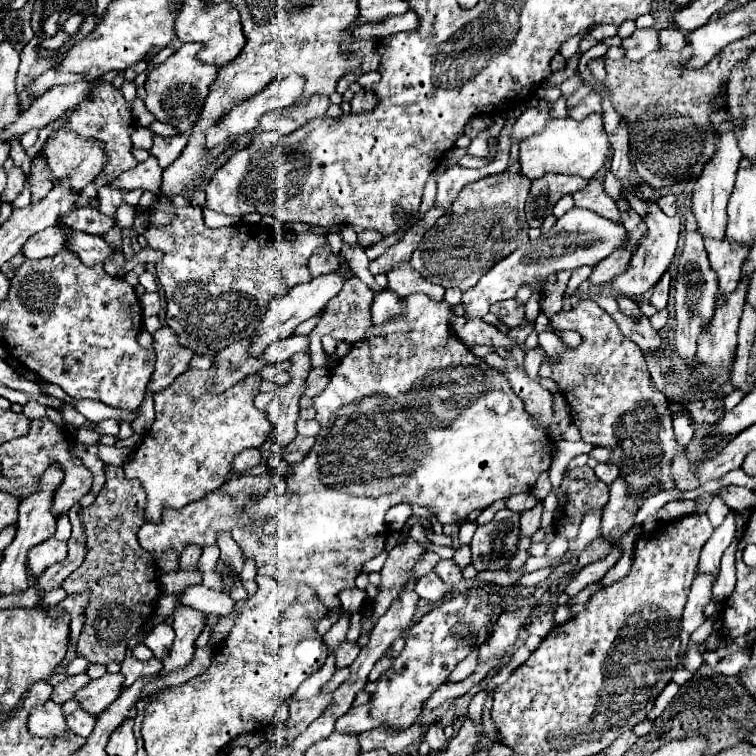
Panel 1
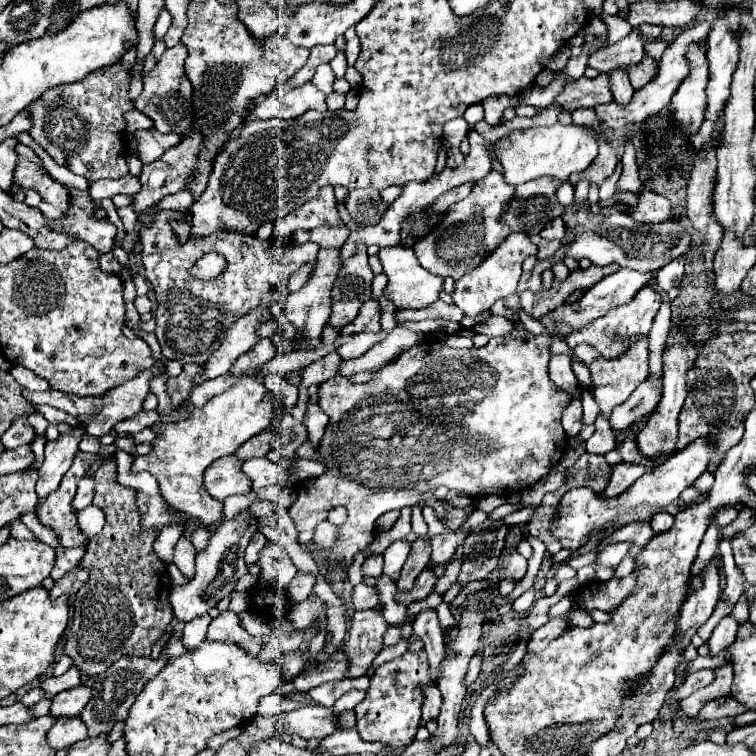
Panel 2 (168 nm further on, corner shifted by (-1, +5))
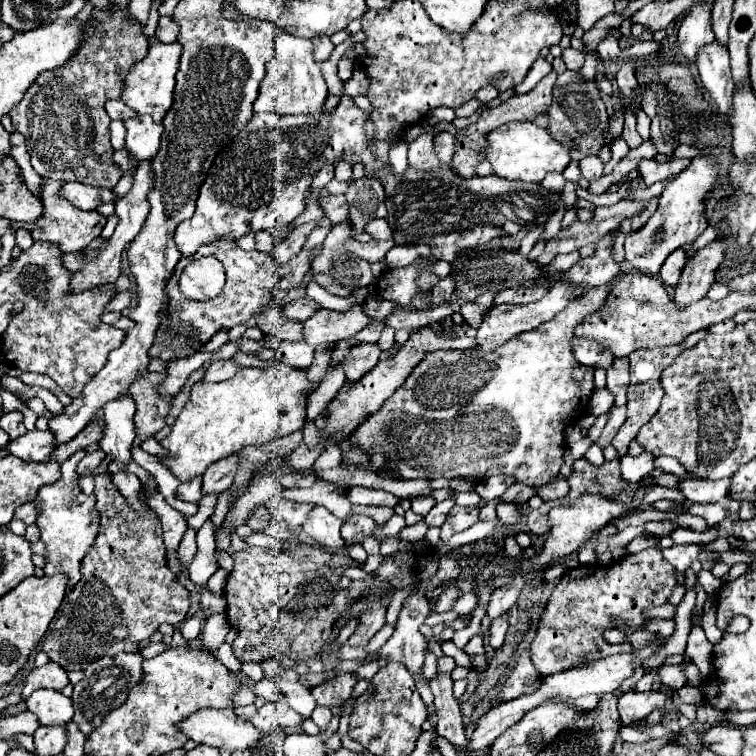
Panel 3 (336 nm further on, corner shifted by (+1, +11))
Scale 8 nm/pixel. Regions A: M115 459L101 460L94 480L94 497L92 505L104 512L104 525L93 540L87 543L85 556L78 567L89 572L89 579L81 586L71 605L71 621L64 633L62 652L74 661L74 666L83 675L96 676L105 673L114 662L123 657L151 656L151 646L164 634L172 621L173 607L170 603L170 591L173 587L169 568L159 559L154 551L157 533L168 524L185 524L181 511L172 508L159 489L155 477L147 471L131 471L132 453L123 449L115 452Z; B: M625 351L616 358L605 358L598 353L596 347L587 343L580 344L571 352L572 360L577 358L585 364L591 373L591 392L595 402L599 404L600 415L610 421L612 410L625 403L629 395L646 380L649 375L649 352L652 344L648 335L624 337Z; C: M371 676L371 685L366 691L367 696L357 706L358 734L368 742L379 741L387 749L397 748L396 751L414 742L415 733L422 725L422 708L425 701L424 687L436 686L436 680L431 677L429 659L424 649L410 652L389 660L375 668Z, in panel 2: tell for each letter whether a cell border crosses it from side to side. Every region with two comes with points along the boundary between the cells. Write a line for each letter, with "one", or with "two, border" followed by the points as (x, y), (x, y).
A: two, border (115, 458), (115, 477), (136, 492), (139, 524), (143, 529), (157, 532)
B: one
C: one

